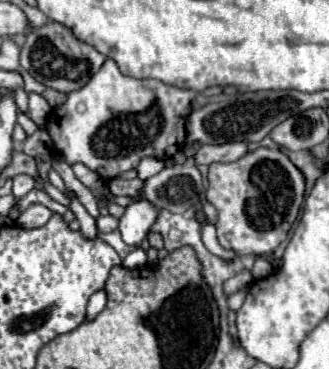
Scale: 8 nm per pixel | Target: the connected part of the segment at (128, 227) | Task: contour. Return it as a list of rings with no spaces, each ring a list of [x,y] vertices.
[[[136,198],[132,200],[126,210],[124,216],[120,218],[120,226],[118,230],[122,232],[122,240],[130,246],[138,246],[150,232],[150,226],[158,220],[158,208],[154,208],[154,204],[150,204],[150,200],[146,198]]]

